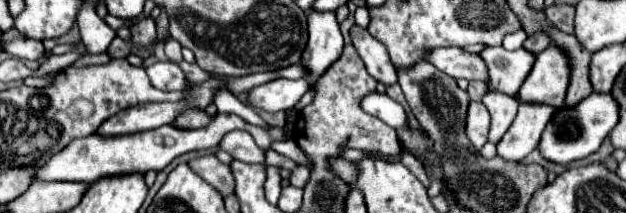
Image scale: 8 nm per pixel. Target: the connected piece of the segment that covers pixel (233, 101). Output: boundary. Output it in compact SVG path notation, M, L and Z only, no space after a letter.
M226 88L215 92L214 100L218 113L236 114L246 122L263 128L269 127L268 124L260 119L261 117L250 107L244 105L234 94Z

